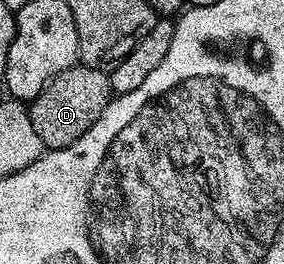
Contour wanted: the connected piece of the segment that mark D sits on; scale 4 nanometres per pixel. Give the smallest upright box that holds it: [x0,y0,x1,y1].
[30,63,113,149]

